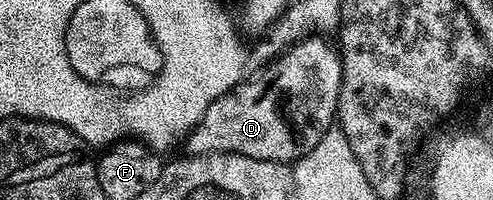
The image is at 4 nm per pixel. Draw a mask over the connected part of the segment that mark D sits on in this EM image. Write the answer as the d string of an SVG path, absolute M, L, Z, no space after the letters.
M306 37L300 43L285 48L272 63L250 75L223 97L213 98L201 122L184 136L183 146L190 155L210 155L218 151L228 155L242 155L259 161L292 164L311 151L326 130L331 127L337 113L337 93L341 84L341 56L338 48L321 39Z

